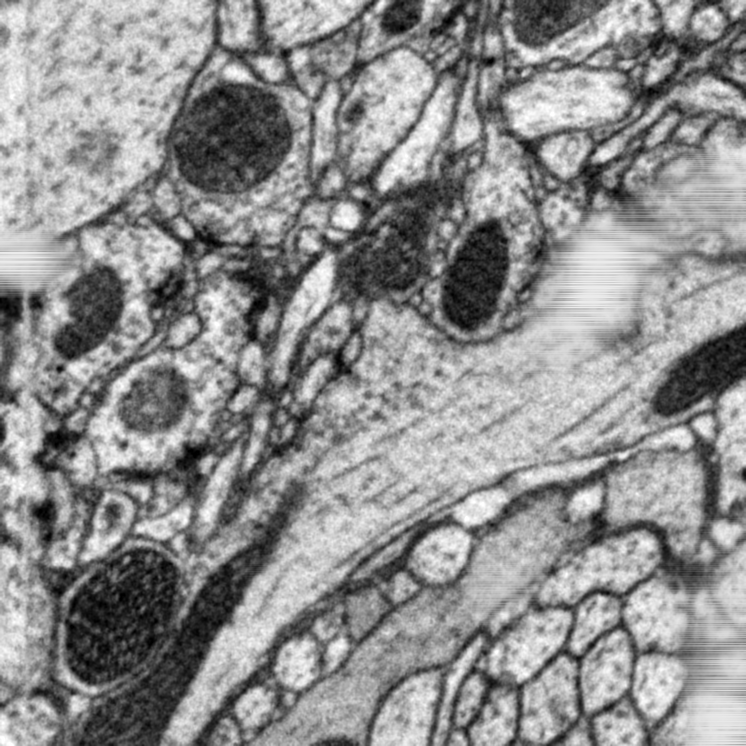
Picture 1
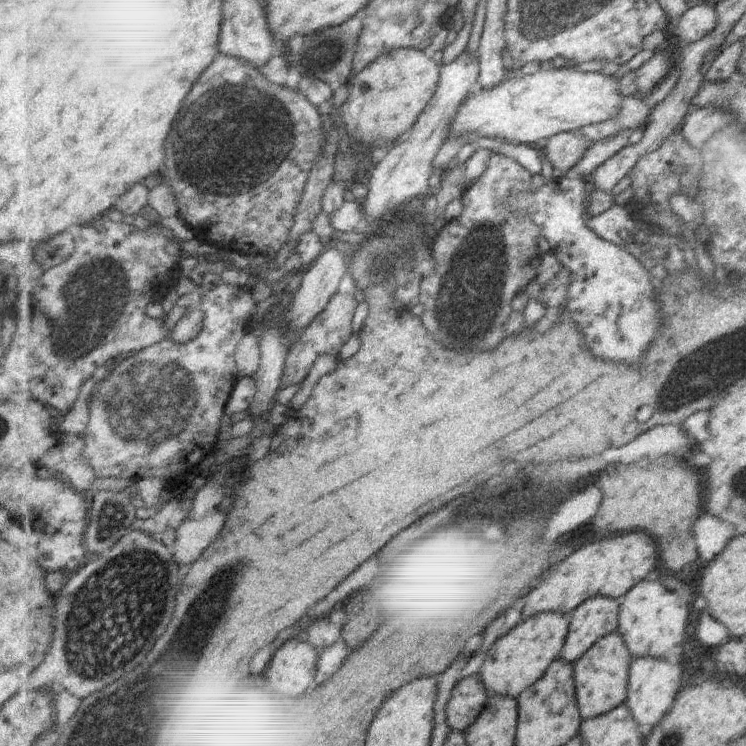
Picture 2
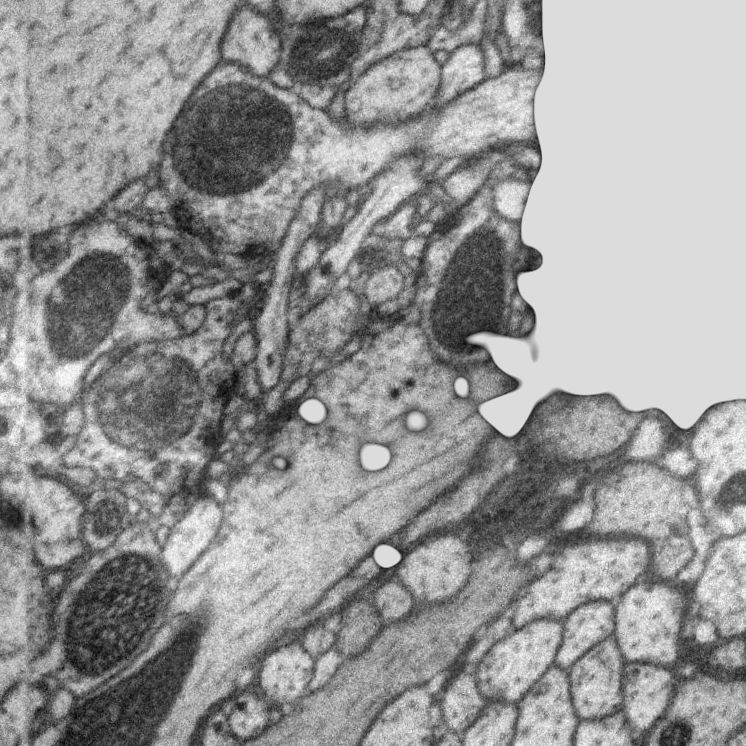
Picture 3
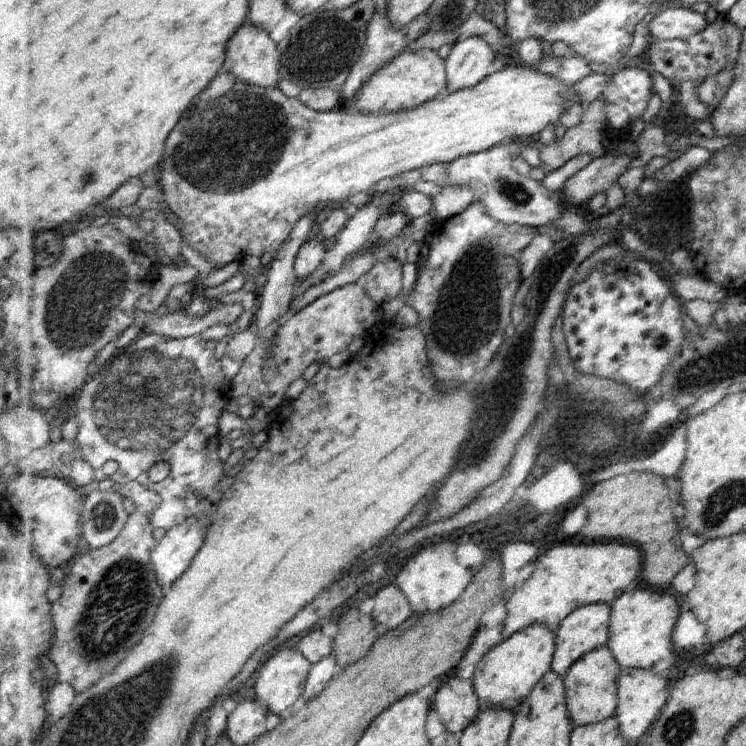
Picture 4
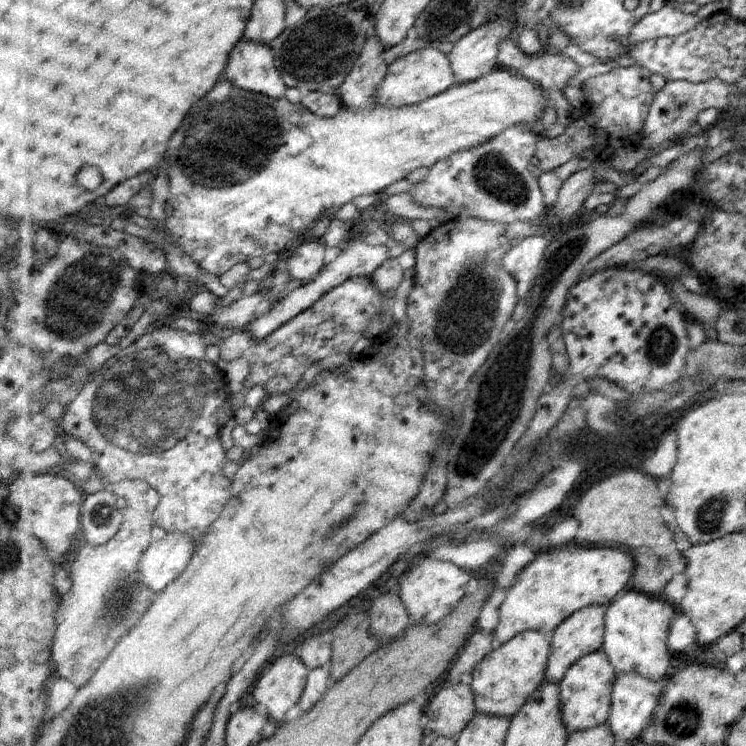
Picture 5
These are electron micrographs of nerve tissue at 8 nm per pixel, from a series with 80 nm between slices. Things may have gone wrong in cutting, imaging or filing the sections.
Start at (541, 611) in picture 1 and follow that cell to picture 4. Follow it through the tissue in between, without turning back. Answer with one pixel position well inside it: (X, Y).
(505, 679)

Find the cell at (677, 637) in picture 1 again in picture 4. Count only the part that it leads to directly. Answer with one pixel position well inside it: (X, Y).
(643, 621)

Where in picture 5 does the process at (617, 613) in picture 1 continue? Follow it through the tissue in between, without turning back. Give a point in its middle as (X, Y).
(584, 633)

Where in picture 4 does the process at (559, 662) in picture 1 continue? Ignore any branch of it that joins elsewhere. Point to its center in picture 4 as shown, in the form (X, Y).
(541, 739)

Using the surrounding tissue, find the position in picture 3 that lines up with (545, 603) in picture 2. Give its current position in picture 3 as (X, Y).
(545, 603)

